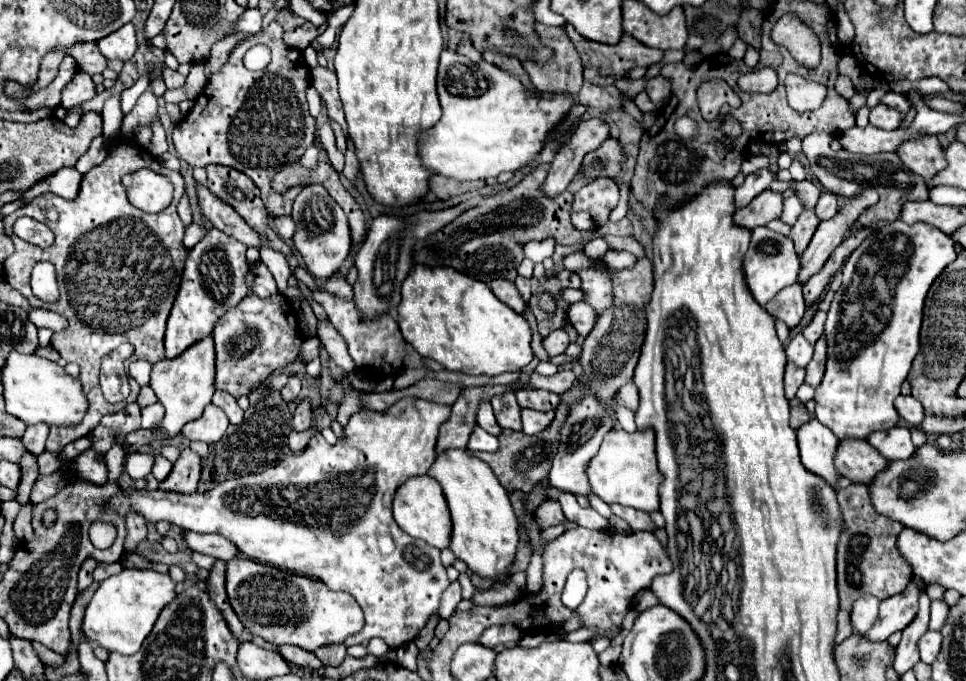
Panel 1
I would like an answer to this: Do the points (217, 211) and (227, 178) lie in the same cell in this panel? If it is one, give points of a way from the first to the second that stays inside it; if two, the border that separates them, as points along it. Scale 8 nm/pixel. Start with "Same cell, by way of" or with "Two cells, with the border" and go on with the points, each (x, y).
Two cells, with the border (208, 188), (215, 196), (218, 196), (218, 199), (232, 206), (235, 212), (255, 232), (259, 233), (262, 247)

